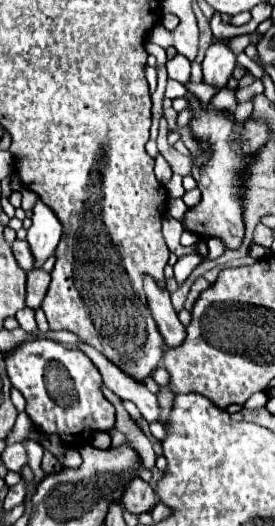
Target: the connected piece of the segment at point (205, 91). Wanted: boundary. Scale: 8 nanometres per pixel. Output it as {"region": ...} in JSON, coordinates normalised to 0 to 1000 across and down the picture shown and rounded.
{"region":[[[684,154],[673,160],[673,165],[724,188],[738,203],[749,203],[767,192],[771,184],[796,173],[796,169],[785,169],[785,165],[749,162],[749,158],[738,154],[727,158]]]}

